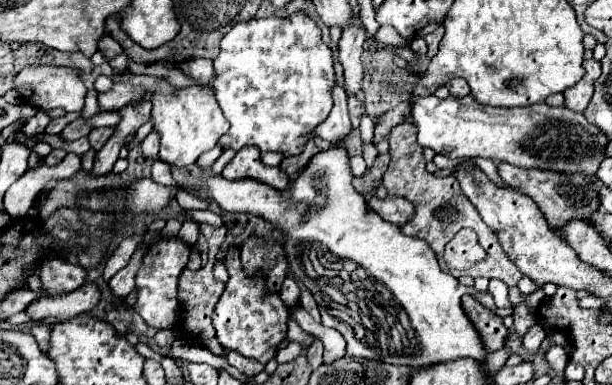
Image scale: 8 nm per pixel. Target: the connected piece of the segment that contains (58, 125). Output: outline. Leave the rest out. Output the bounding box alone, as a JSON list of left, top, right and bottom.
[44,112,81,135]

